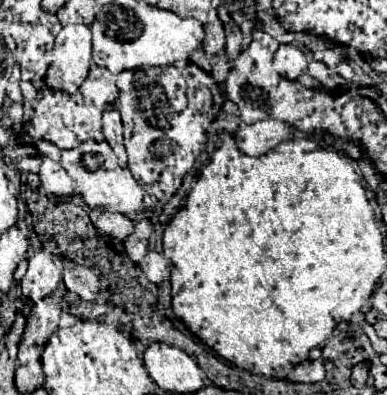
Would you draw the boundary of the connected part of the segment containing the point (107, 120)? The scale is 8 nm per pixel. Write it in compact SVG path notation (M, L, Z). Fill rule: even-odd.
M104 111L102 113L102 139L116 151L122 165L126 165L126 151L122 145L124 125L120 119L120 111Z

